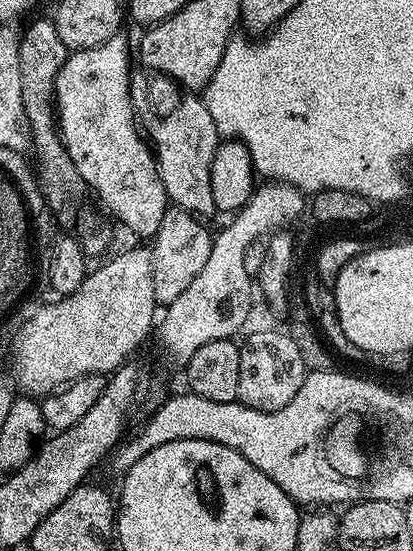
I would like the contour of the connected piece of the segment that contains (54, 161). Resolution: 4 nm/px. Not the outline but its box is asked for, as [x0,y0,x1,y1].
[18,16,86,227]

